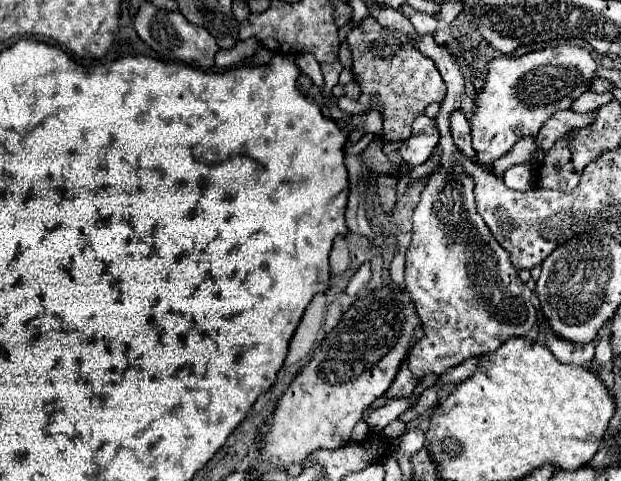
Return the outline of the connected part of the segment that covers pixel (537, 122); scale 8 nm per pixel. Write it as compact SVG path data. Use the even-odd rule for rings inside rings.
M562 45L562 47L550 47L550 49L540 49L526 53L522 57L508 57L502 55L494 59L488 67L488 79L484 81L482 91L476 95L476 113L470 117L472 125L472 139L474 139L474 149L478 155L482 155L482 165L490 167L496 159L504 157L516 141L522 137L536 137L542 123L560 109L568 109L576 97L586 93L596 77L596 61L590 55L588 49L584 47L574 47L574 45Z

